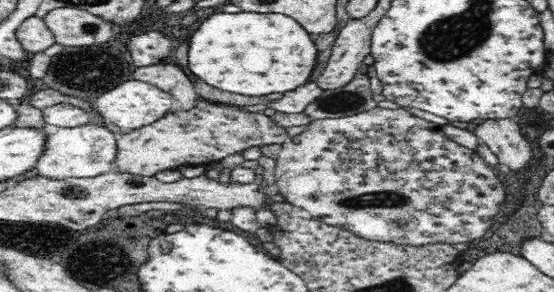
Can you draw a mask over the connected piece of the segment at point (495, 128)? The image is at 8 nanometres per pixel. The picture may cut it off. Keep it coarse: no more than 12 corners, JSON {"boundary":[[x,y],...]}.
{"boundary":[[491,119],[473,132],[514,172],[532,146],[512,119]]}

